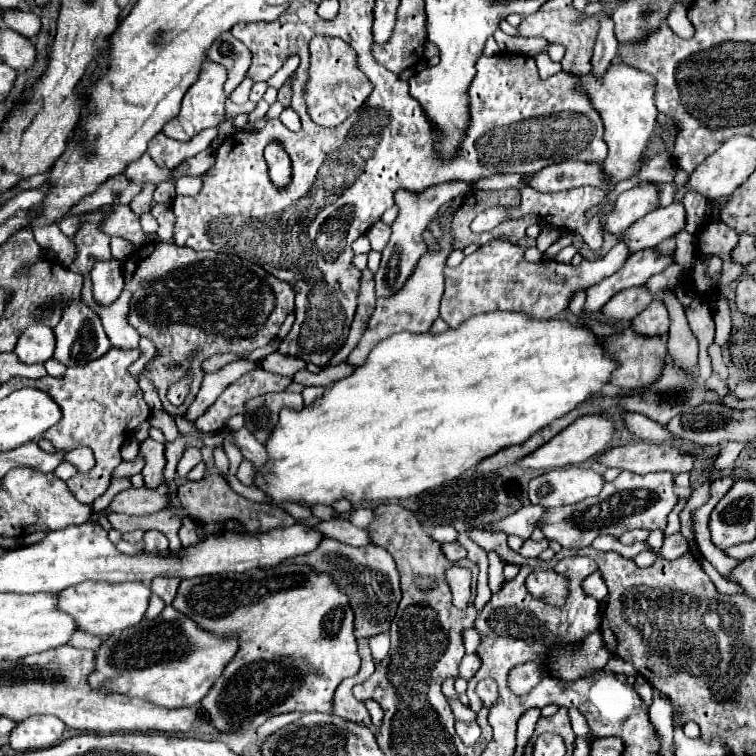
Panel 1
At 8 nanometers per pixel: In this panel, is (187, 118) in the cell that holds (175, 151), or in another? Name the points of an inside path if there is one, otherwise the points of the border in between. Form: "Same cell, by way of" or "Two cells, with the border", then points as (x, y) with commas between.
Two cells, with the border (162, 132), (169, 138), (185, 143), (200, 135), (202, 131), (217, 127)

